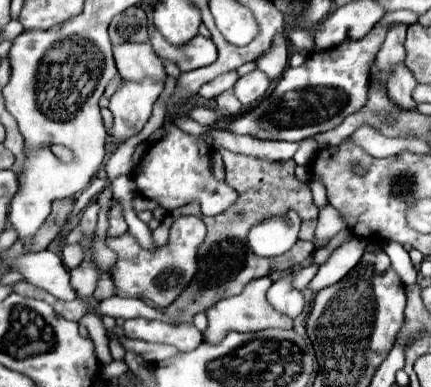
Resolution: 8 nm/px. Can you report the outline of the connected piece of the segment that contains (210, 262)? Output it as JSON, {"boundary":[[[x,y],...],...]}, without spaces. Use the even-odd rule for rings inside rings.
{"boundary":[[[220,150],[220,154],[222,154],[222,160],[226,160],[226,184],[234,188],[240,194],[240,198],[226,212],[214,218],[202,218],[202,222],[208,228],[208,234],[206,234],[204,246],[200,246],[196,280],[192,280],[188,290],[184,290],[184,294],[180,294],[180,298],[176,298],[176,302],[164,310],[164,314],[170,316],[176,324],[192,322],[194,314],[208,310],[214,302],[240,294],[242,288],[254,278],[292,270],[296,264],[300,264],[314,252],[314,244],[300,242],[300,240],[286,254],[274,256],[274,258],[256,256],[248,246],[248,232],[252,230],[252,226],[256,226],[258,222],[264,222],[266,218],[274,214],[284,214],[286,210],[292,208],[298,212],[302,220],[318,218],[318,208],[312,202],[308,184],[300,182],[294,176],[296,162],[294,160],[270,162],[270,160],[250,158],[244,154],[234,154],[228,150]]]}

